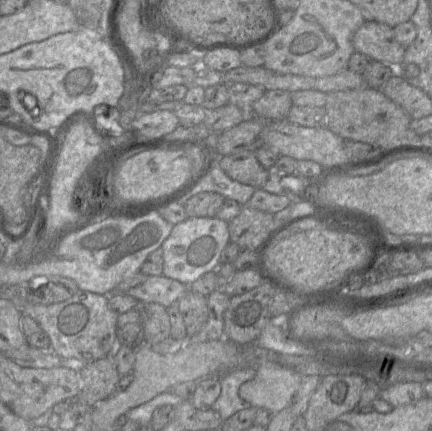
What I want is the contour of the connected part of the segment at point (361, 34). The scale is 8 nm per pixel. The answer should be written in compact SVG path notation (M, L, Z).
M365 21L354 33L352 42L355 52L391 66L398 66L406 52L406 47L395 38L394 27L377 21Z

